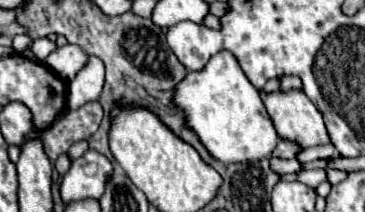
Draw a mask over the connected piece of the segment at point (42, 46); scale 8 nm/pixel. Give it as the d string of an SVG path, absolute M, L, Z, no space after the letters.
M43 37L43 39L37 39L33 45L31 45L31 49L33 49L33 53L37 55L37 59L45 59L49 53L53 53L53 49L57 49L57 45L55 45L55 41L51 41L49 37Z

